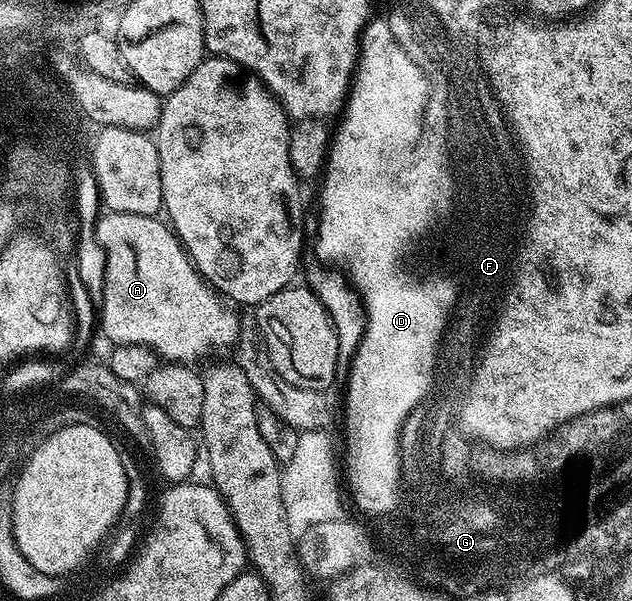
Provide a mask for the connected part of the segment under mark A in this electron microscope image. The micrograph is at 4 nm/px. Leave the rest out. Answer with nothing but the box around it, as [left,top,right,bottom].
[96,213,241,365]

